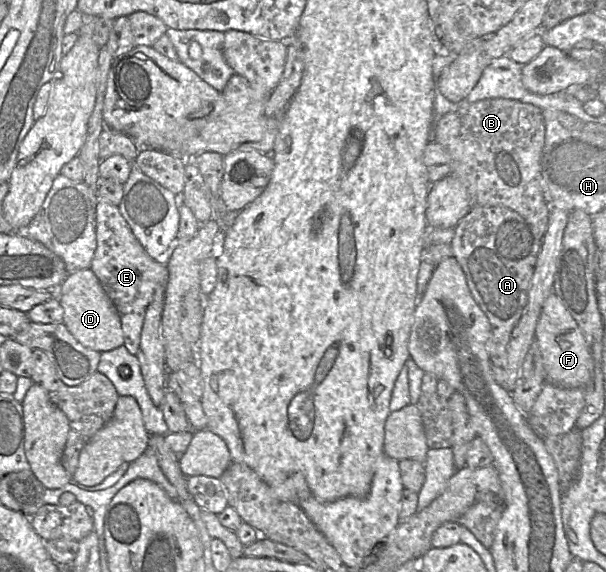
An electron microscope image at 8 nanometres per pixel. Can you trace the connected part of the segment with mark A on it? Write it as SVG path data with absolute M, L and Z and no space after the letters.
M472 205L470 210L455 225L454 236L450 242L453 257L460 264L469 287L469 290L487 316L491 331L486 342L486 351L491 363L504 368L507 363L507 347L511 333L519 321L527 303L528 289L534 274L538 253L543 238L523 216L514 210L503 206Z

